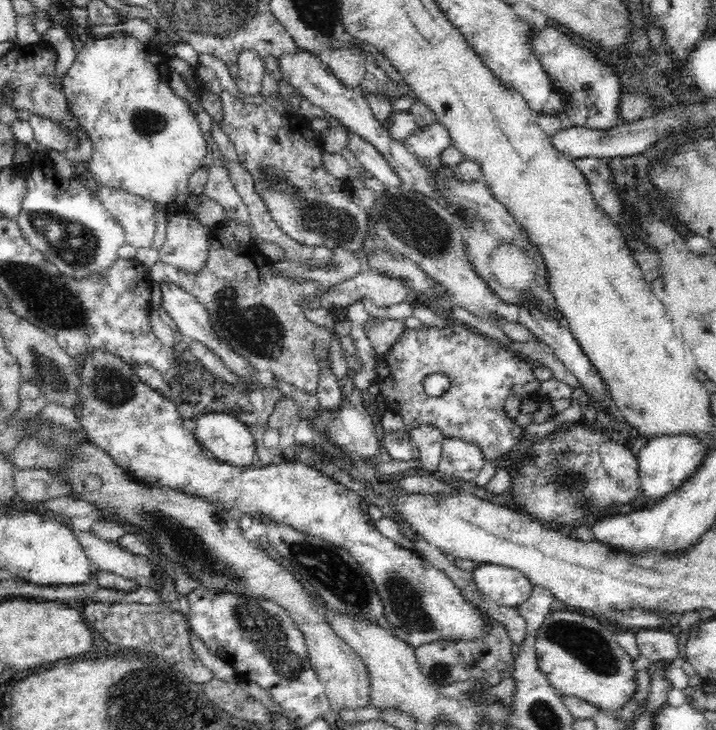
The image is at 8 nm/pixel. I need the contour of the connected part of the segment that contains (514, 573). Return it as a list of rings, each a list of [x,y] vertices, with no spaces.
[[[477,563],[472,573],[479,592],[503,607],[521,605],[533,589],[529,578],[518,569]]]

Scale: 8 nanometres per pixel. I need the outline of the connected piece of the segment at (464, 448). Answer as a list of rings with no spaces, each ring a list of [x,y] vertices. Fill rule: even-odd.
[[[458,438],[442,440],[442,456],[438,464],[438,470],[442,474],[466,482],[474,481],[485,462],[479,446],[468,444]]]

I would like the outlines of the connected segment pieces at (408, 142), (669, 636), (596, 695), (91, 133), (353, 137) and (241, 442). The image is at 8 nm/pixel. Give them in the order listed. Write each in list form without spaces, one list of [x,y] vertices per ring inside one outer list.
[[[439,122],[419,128],[404,141],[407,150],[422,160],[432,160],[440,156],[452,144],[449,132]]]
[[[640,629],[636,630],[636,641],[640,656],[648,658],[650,663],[656,661],[674,661],[679,654],[684,635],[676,636],[671,631]]]
[[[566,610],[548,613],[542,626],[538,628],[534,644],[538,670],[560,695],[584,699],[599,706],[602,712],[616,714],[626,702],[634,698],[638,688],[634,659],[618,644],[616,636],[617,633],[612,628],[604,628],[596,618]]]
[[[118,32],[106,37],[86,37],[80,44],[76,61],[66,72],[66,76],[62,78],[62,88],[65,92],[68,104],[72,114],[79,121],[79,124],[84,126],[88,133],[88,142],[94,143],[94,152],[90,156],[90,160],[86,161],[88,170],[91,176],[100,184],[107,187],[114,187],[120,190],[125,190],[130,194],[148,198],[159,204],[172,204],[172,202],[184,202],[189,197],[188,180],[194,174],[195,170],[205,164],[206,152],[208,152],[207,143],[204,141],[202,128],[196,114],[190,109],[186,100],[177,97],[170,89],[171,68],[169,67],[170,58],[158,53],[149,43],[141,43],[132,35],[127,35],[124,32]]]
[[[346,128],[346,133],[348,133],[348,150],[356,156],[376,180],[387,187],[404,185],[398,173],[392,169],[390,163],[375,146],[366,142],[364,138],[360,138],[352,130]]]
[[[210,412],[196,418],[193,430],[202,449],[219,461],[245,468],[255,460],[254,438],[236,414]]]

